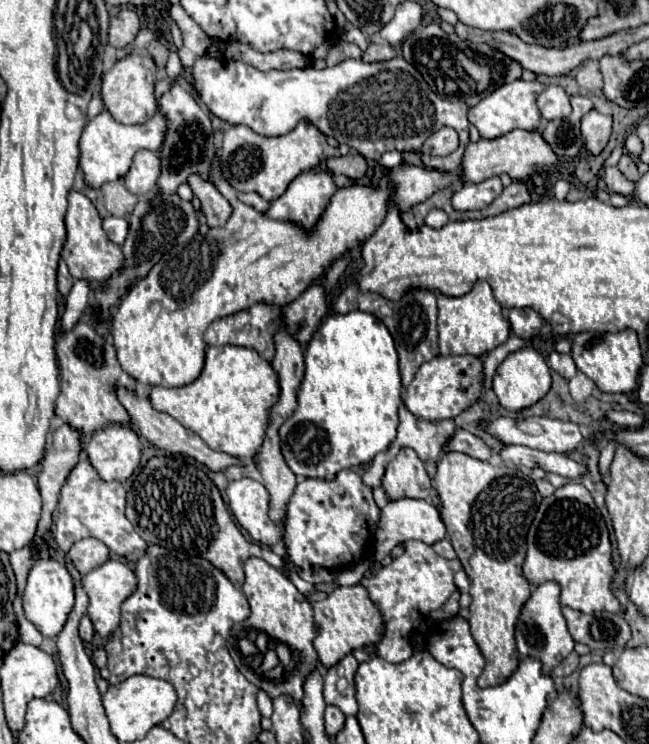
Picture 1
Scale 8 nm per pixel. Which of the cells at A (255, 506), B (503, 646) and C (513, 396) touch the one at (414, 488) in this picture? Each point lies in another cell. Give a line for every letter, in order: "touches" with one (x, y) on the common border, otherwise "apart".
A: apart
B: touches (432, 485)
C: apart

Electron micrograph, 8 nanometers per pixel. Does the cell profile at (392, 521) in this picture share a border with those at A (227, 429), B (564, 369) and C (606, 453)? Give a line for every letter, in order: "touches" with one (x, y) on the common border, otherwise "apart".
A: apart
B: apart
C: apart

